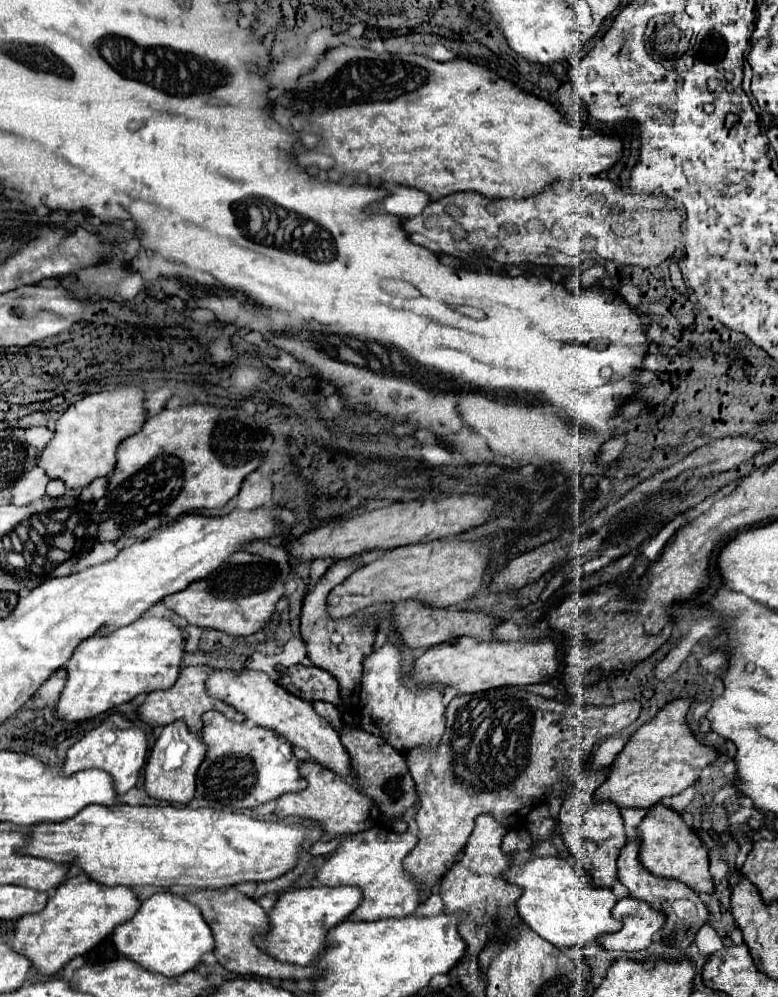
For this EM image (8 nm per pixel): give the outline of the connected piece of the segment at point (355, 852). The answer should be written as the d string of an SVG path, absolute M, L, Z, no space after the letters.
M371 828L353 836L345 836L333 856L317 870L315 880L323 886L351 884L363 892L361 906L349 914L353 922L371 922L383 918L403 918L415 912L421 892L405 874L401 862L417 846L417 836L411 832L393 832L393 828Z

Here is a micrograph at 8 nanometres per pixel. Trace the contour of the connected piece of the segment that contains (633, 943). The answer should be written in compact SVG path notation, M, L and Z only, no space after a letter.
M623 898L611 910L613 918L621 920L621 930L599 936L597 942L605 950L615 952L637 952L651 944L651 936L663 926L663 914L645 906L645 902L635 902L633 898Z

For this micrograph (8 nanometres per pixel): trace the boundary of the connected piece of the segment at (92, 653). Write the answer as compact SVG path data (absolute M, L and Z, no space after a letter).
M139 618L109 636L93 636L81 642L65 664L67 682L57 700L57 718L67 722L91 720L139 694L171 688L181 670L183 646L181 628L169 618Z

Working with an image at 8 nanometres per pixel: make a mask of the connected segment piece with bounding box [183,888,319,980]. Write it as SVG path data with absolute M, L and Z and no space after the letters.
M219 888L219 890L193 890L193 892L185 892L183 894L189 902L193 902L205 922L209 924L213 936L215 936L215 958L217 962L241 976L263 976L263 978L277 978L277 980L307 980L319 974L319 970L315 966L293 966L293 964L283 964L277 962L275 958L267 956L265 952L261 952L255 942L253 936L255 934L263 934L267 932L267 914L265 910L249 896L241 894L237 888Z

